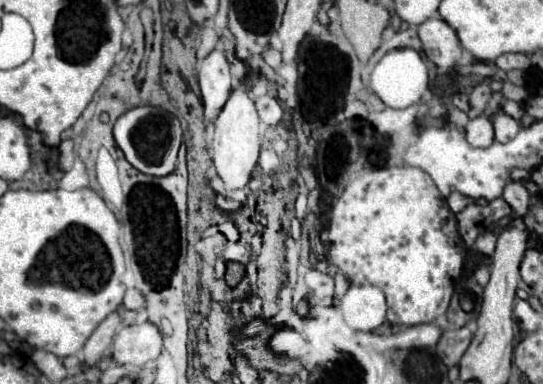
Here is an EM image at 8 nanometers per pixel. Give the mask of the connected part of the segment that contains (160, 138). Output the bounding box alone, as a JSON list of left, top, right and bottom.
[113,105,183,177]

